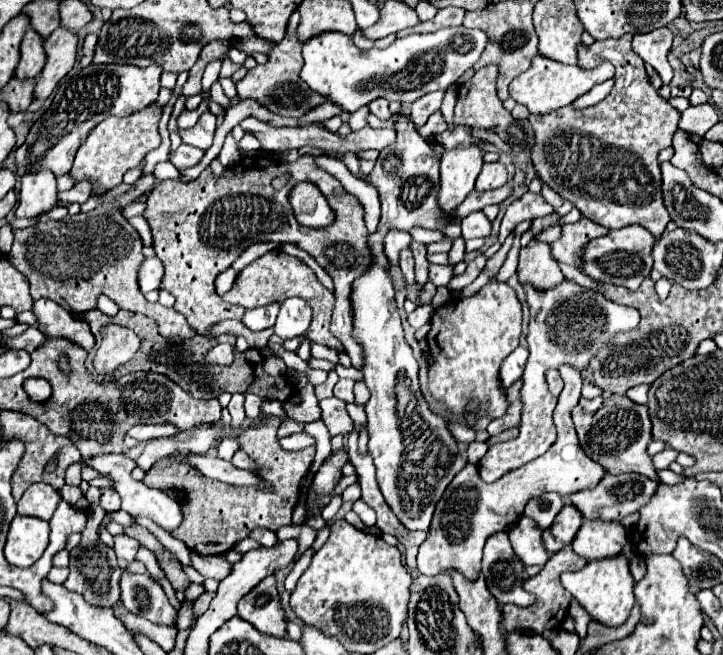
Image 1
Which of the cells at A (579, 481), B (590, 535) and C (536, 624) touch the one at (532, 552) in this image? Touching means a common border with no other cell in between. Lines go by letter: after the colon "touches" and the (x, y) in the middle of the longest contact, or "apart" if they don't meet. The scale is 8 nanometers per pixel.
A: touches (514, 523)
B: apart
C: touches (546, 561)

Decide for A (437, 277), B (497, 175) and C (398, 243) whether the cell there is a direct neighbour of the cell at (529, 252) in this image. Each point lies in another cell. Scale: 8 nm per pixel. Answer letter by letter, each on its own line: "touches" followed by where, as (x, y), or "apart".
A: apart
B: apart
C: apart

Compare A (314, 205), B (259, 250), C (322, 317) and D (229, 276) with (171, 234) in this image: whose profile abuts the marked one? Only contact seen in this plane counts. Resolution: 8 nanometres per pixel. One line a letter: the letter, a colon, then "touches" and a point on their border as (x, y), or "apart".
A: touches (322, 194)
B: touches (252, 244)
C: touches (331, 320)
D: touches (214, 281)

